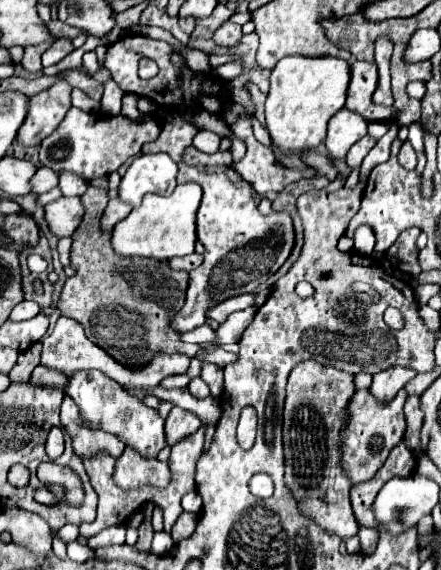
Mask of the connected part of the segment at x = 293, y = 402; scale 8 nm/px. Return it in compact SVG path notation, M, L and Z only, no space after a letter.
M305 360L289 374L283 408L285 482L301 512L341 538L351 538L359 530L349 502L353 484L341 466L341 430L345 428L345 414L353 394L353 374L345 374L329 364L319 364L317 360Z

